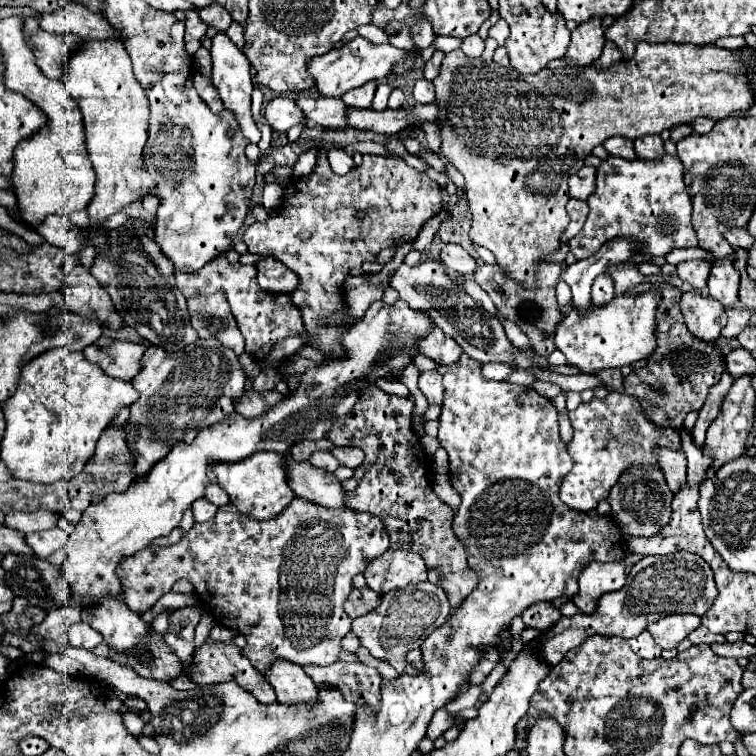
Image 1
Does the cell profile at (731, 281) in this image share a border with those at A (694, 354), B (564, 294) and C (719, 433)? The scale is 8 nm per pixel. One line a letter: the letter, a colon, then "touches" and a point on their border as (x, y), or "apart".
A: apart
B: apart
C: apart

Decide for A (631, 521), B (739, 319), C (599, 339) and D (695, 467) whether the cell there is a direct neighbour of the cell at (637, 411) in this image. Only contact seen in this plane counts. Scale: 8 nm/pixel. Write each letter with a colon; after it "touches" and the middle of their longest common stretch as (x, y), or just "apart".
A: touches (622, 473)
B: apart
C: apart
D: touches (680, 440)

